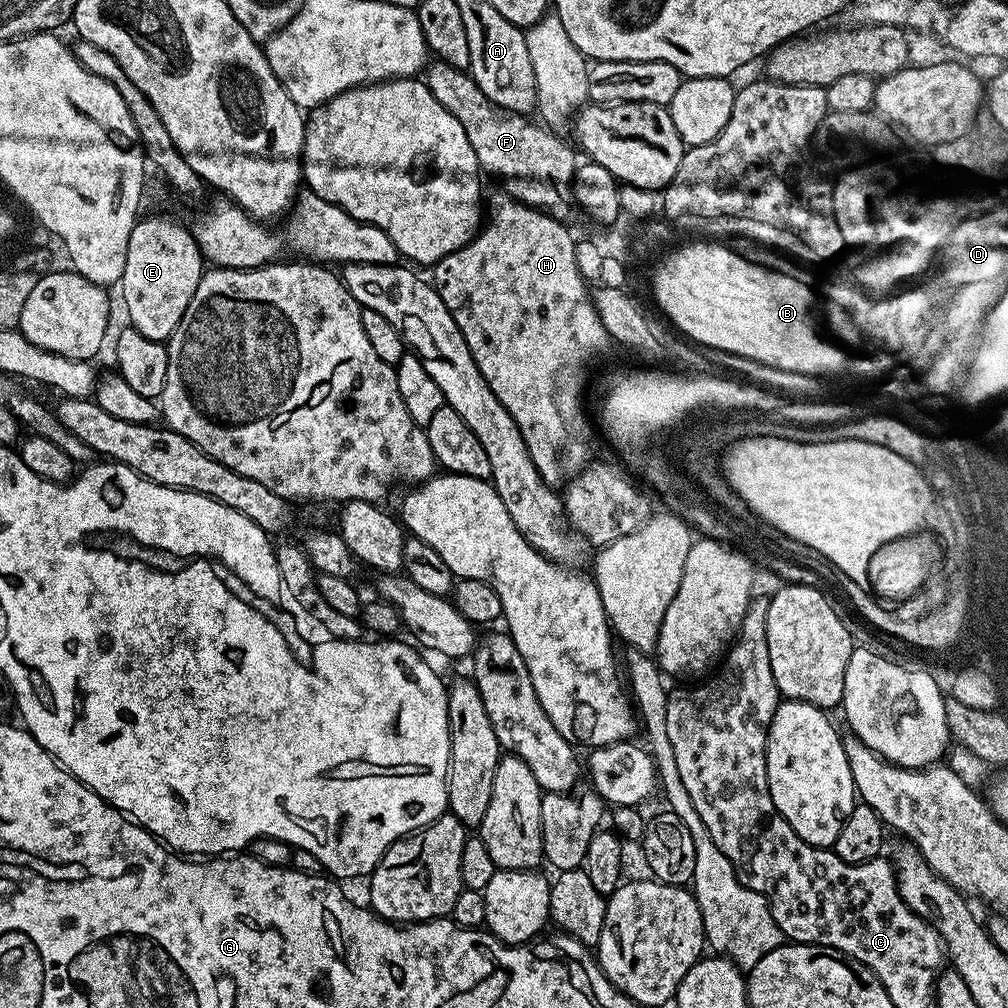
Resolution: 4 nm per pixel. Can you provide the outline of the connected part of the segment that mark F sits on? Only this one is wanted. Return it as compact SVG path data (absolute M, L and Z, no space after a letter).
M436 58L427 65L426 83L430 94L462 122L462 130L466 130L466 138L474 149L474 158L478 158L481 173L497 176L500 180L508 180L502 184L503 191L528 204L531 208L539 208L541 212L547 212L561 222L571 221L572 211L577 211L576 193L576 169L578 167L578 152L571 143L567 144L560 136L555 136L551 127L529 118L527 115L520 115L514 112L505 111L490 100L474 82L474 78L465 69L450 66L445 60Z

